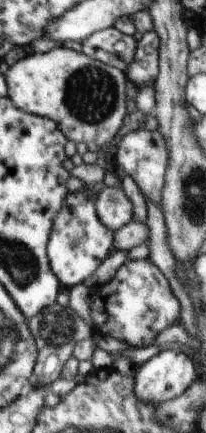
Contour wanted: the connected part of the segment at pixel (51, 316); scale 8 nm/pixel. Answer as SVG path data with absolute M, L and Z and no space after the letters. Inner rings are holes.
M55 303L36 317L28 320L28 325L36 342L38 357L34 366L34 377L39 386L50 386L62 376L65 363L72 357L73 349L77 341L85 338L92 338L95 329L87 326L75 313L67 306Z

